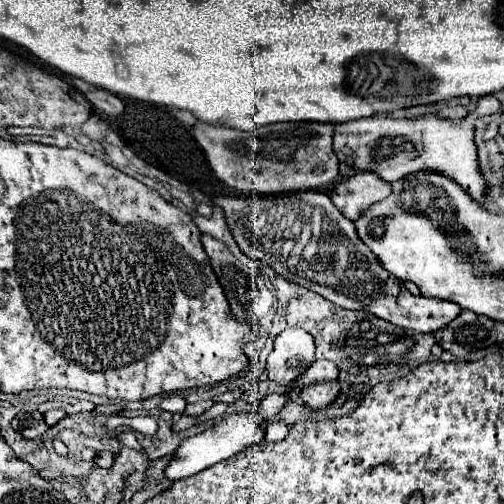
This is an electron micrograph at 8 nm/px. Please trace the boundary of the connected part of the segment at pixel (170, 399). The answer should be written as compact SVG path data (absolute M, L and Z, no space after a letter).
M168 395L164 397L164 401L160 403L160 409L162 411L170 411L170 413L184 413L186 409L186 399L182 399L180 395Z

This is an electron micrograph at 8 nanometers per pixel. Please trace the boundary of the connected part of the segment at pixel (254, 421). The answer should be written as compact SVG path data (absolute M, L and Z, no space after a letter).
M272 393L272 395L266 395L264 401L262 401L262 407L260 409L254 409L254 411L244 411L244 413L232 413L232 415L226 415L222 421L214 423L212 427L184 439L184 443L178 447L178 453L176 457L172 459L172 463L168 465L166 469L166 477L170 479L184 479L184 477L190 477L190 475L196 475L198 471L214 465L214 463L220 463L224 459L230 459L232 455L236 455L238 451L246 449L248 445L254 445L256 441L260 441L260 433L262 433L262 423L274 415L280 413L280 409L286 405L288 397L286 393Z

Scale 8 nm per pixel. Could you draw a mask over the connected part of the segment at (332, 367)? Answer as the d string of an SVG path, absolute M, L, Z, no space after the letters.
M314 361L312 367L308 367L308 371L304 371L304 375L300 375L300 379L296 379L292 385L288 385L286 393L290 391L302 391L314 383L322 383L322 381L336 381L338 379L338 367L332 361Z

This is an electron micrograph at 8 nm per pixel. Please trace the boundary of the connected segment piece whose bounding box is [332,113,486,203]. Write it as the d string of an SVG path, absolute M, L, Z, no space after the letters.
M474 113L462 123L454 123L438 117L420 119L392 119L384 115L354 119L334 125L334 151L354 159L360 171L376 171L384 181L394 183L418 171L436 171L462 189L468 191L472 201L480 203L486 191L486 179L480 173L478 151L474 143Z

